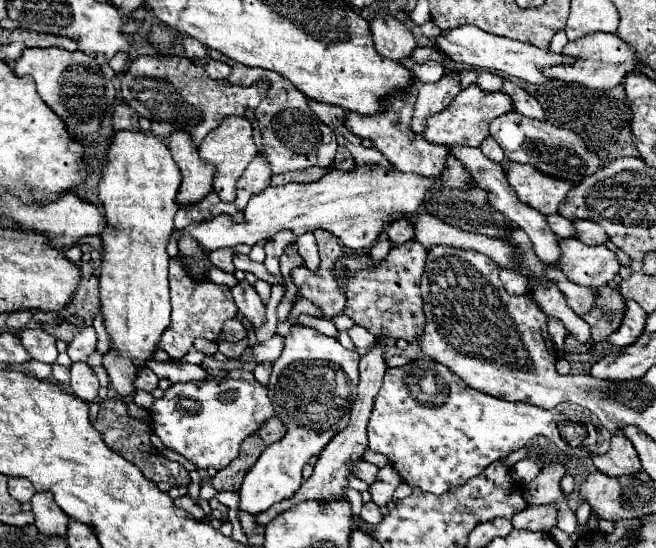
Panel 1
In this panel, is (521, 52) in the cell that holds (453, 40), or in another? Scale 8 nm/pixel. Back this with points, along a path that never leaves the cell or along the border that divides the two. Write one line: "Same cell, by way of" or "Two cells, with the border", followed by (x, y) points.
Same cell, by way of (488, 47), (509, 57), (521, 54)

